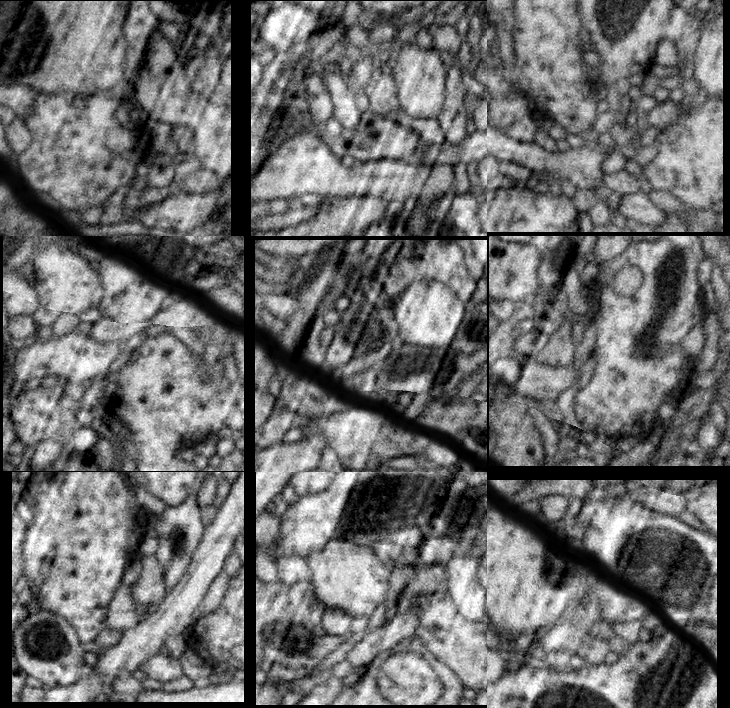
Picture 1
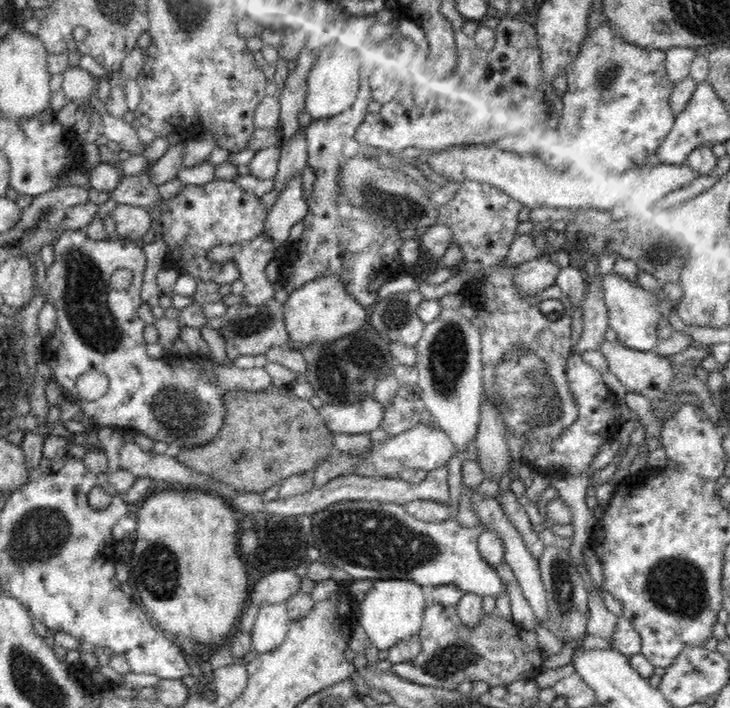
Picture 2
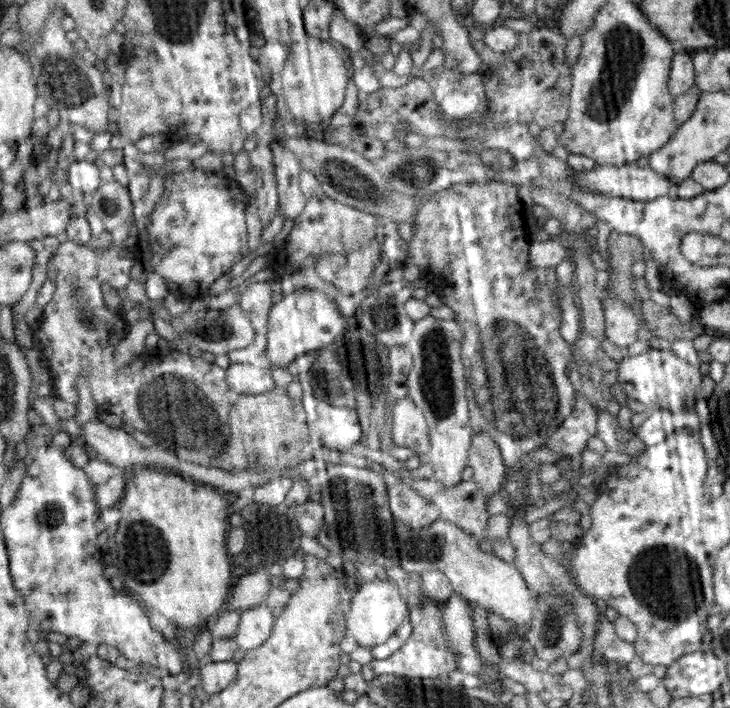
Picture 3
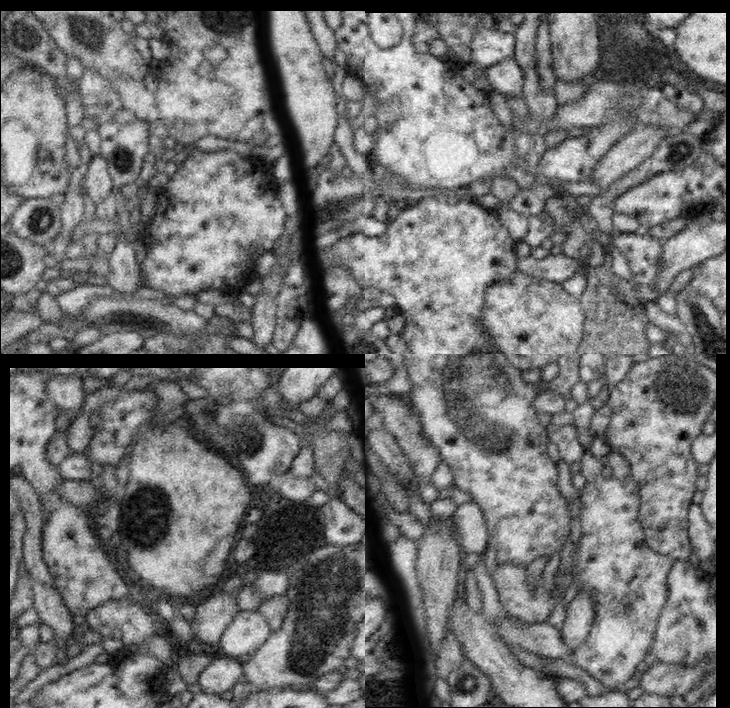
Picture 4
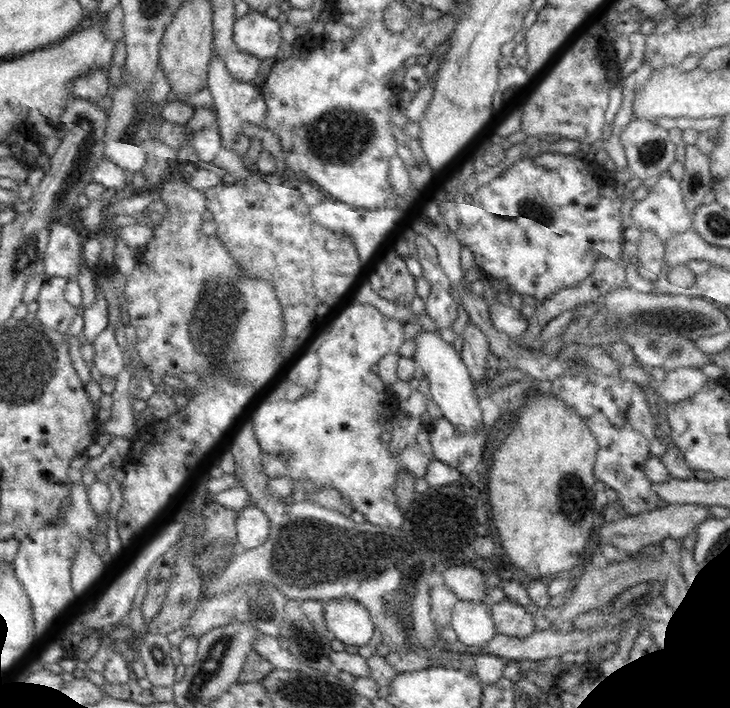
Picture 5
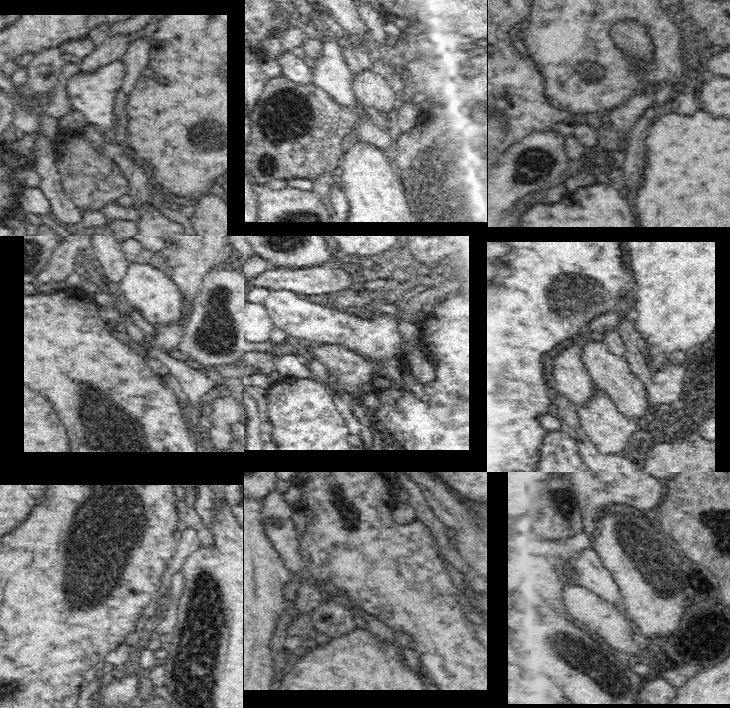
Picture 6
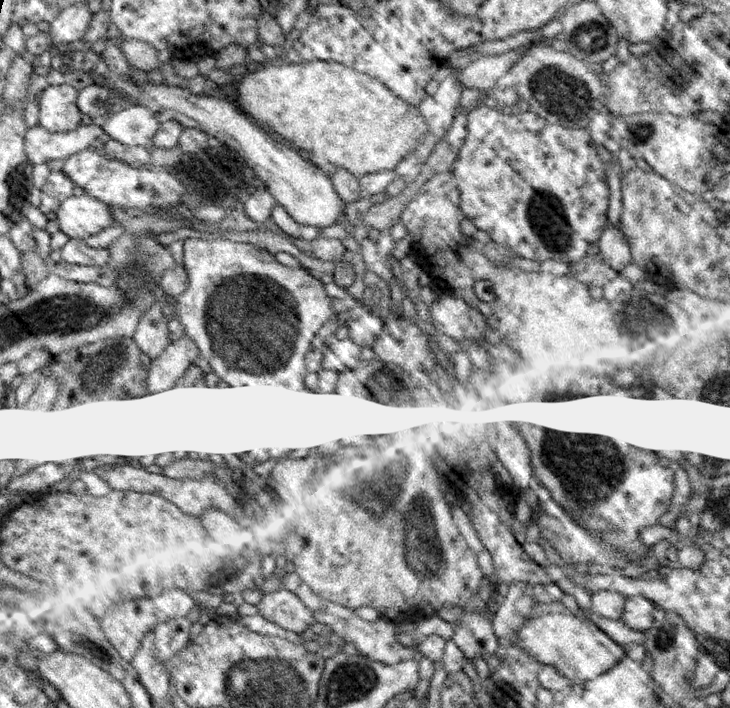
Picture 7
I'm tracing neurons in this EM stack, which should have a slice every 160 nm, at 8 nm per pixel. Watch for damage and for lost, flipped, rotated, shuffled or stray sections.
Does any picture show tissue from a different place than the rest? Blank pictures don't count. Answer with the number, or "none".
6

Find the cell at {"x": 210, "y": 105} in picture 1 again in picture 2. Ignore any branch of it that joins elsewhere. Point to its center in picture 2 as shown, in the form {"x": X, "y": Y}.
{"x": 560, "y": 25}

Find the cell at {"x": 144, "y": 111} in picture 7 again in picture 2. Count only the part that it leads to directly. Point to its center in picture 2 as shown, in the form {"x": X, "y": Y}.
{"x": 271, "y": 627}

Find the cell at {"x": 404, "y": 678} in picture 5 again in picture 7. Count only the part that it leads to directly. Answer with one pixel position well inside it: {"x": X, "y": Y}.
{"x": 58, "y": 114}

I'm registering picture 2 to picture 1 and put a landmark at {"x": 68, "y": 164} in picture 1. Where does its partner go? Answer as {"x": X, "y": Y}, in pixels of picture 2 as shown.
{"x": 639, "y": 129}

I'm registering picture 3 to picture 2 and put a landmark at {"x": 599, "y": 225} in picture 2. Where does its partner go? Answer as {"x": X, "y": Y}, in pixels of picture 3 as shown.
{"x": 589, "y": 221}

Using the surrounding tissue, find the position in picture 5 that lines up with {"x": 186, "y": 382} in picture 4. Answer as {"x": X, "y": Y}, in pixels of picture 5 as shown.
{"x": 546, "y": 374}

